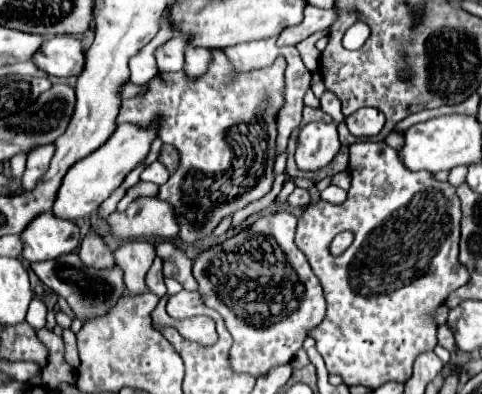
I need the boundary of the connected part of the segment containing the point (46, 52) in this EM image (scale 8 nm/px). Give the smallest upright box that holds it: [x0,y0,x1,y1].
[34,36,86,76]

